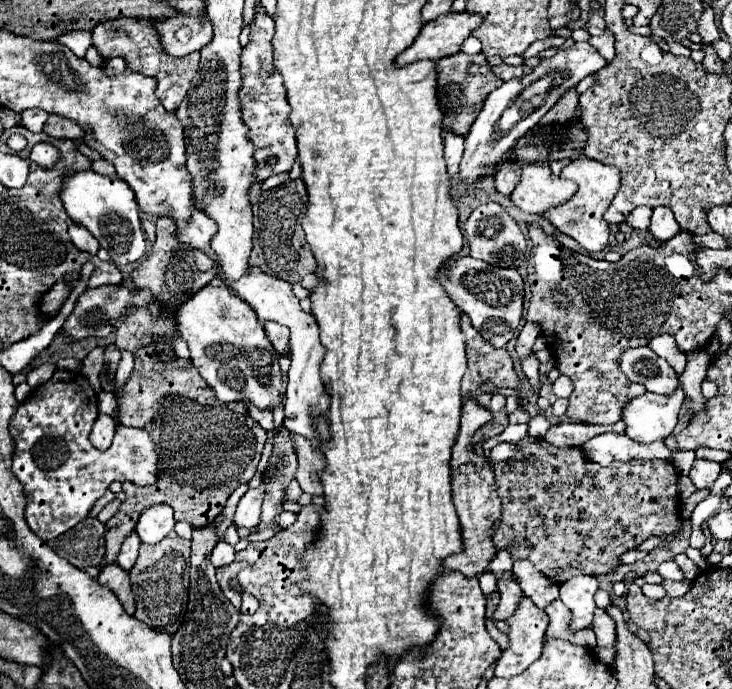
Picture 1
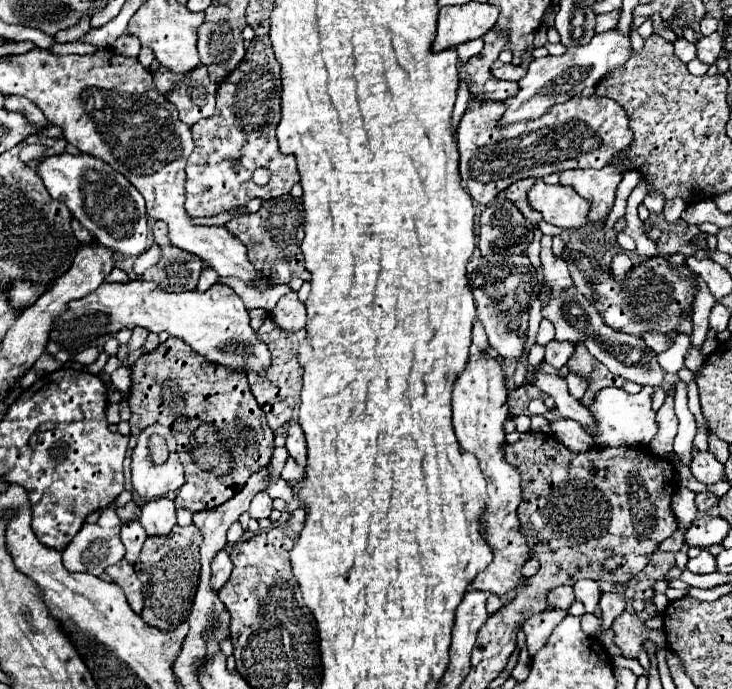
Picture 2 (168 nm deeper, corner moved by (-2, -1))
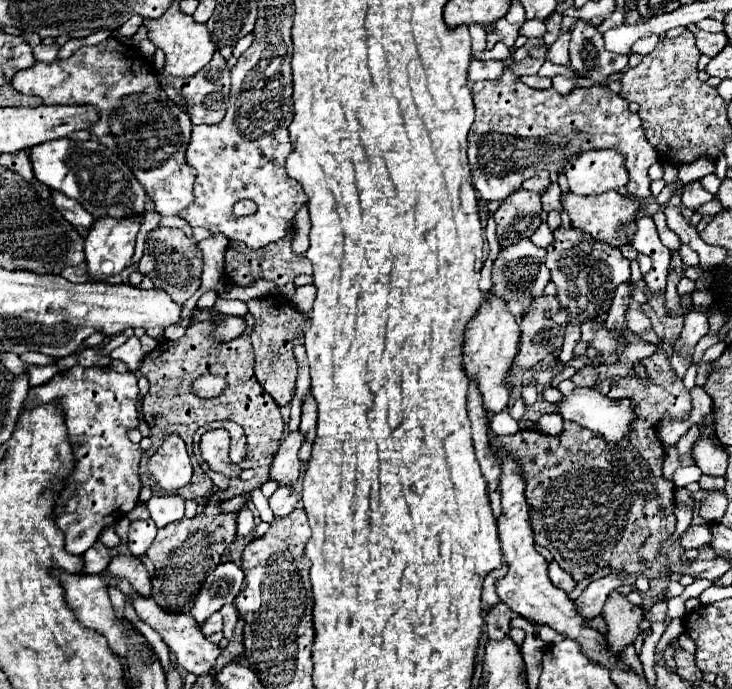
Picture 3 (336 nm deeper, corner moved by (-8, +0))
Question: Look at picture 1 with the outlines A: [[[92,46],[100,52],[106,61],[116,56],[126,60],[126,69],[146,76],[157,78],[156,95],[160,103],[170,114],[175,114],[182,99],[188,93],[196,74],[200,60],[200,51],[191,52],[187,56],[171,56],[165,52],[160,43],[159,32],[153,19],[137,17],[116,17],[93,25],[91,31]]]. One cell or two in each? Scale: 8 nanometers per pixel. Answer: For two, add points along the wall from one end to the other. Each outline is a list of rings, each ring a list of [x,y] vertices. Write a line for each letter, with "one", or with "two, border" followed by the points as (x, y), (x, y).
A: one

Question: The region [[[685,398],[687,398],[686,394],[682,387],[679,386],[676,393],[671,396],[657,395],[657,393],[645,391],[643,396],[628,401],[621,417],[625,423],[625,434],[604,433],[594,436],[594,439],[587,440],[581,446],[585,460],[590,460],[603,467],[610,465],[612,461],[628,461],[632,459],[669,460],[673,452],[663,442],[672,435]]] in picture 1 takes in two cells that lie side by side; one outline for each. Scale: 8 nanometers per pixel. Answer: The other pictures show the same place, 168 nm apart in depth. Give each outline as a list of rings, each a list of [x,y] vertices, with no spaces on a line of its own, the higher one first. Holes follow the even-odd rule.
[[[679,386],[676,393],[671,396],[657,395],[657,393],[645,391],[643,396],[628,401],[621,417],[625,423],[625,435],[639,444],[664,442],[666,438],[672,435],[672,431],[676,427],[685,398],[687,398],[686,394],[682,387]]]
[[[604,433],[587,440],[581,449],[585,460],[606,467],[612,461],[669,460],[673,452],[666,446],[663,442],[639,444],[630,440],[625,434]]]

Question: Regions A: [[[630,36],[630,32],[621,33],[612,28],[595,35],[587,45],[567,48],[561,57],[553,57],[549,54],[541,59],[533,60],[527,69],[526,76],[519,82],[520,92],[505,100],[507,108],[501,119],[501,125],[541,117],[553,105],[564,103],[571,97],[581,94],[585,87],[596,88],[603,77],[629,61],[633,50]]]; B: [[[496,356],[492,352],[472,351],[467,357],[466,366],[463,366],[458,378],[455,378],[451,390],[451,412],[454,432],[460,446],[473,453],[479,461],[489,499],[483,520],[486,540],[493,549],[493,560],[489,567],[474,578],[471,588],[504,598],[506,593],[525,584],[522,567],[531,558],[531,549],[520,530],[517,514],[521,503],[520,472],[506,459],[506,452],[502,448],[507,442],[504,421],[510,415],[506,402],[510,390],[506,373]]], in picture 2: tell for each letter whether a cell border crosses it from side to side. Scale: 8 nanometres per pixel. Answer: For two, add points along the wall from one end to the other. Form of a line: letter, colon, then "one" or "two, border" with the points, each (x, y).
A: one
B: one

